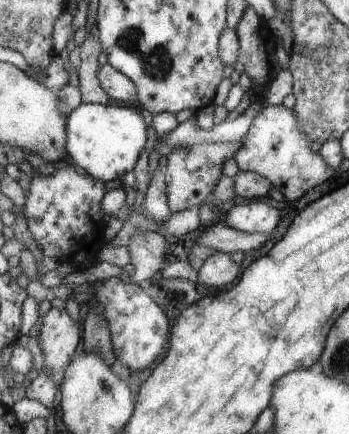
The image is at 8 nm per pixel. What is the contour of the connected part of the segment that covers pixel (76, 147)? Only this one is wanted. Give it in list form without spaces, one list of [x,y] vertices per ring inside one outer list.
[[[82,103],[76,110],[67,112],[65,154],[68,162],[102,183],[118,180],[134,171],[140,152],[148,142],[148,128],[136,110],[114,104]]]

